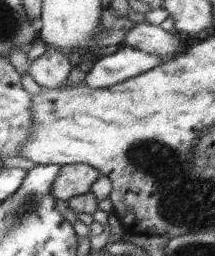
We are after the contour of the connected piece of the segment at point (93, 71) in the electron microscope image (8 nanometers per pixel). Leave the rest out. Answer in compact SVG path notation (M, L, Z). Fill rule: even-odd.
M124 46L116 53L106 55L86 68L84 83L92 89L110 87L136 77L162 64L160 56Z

